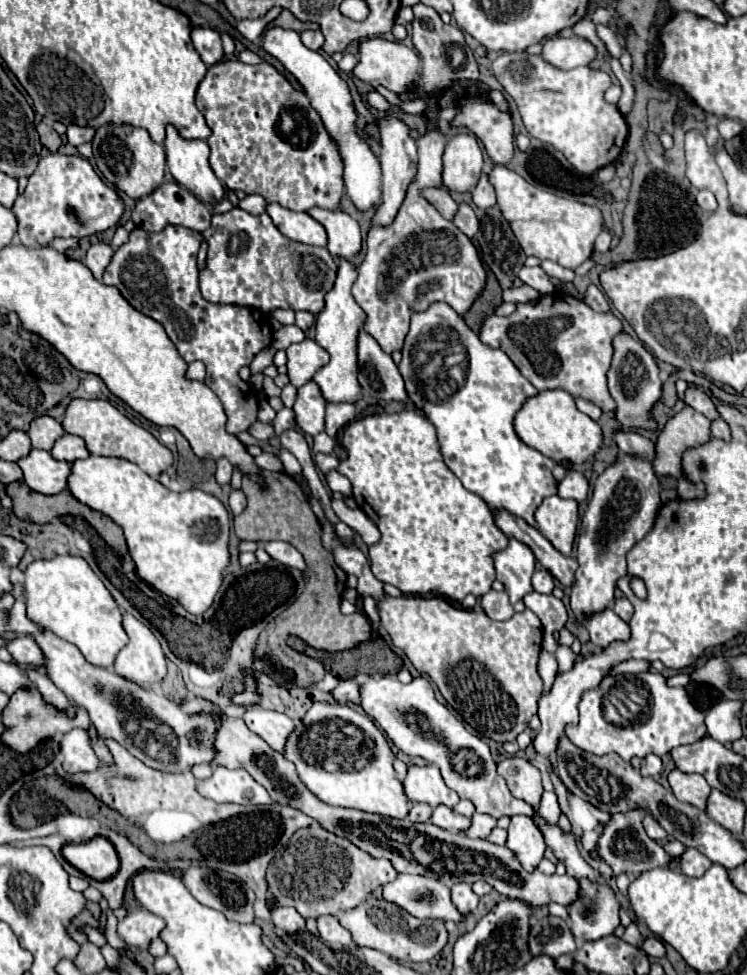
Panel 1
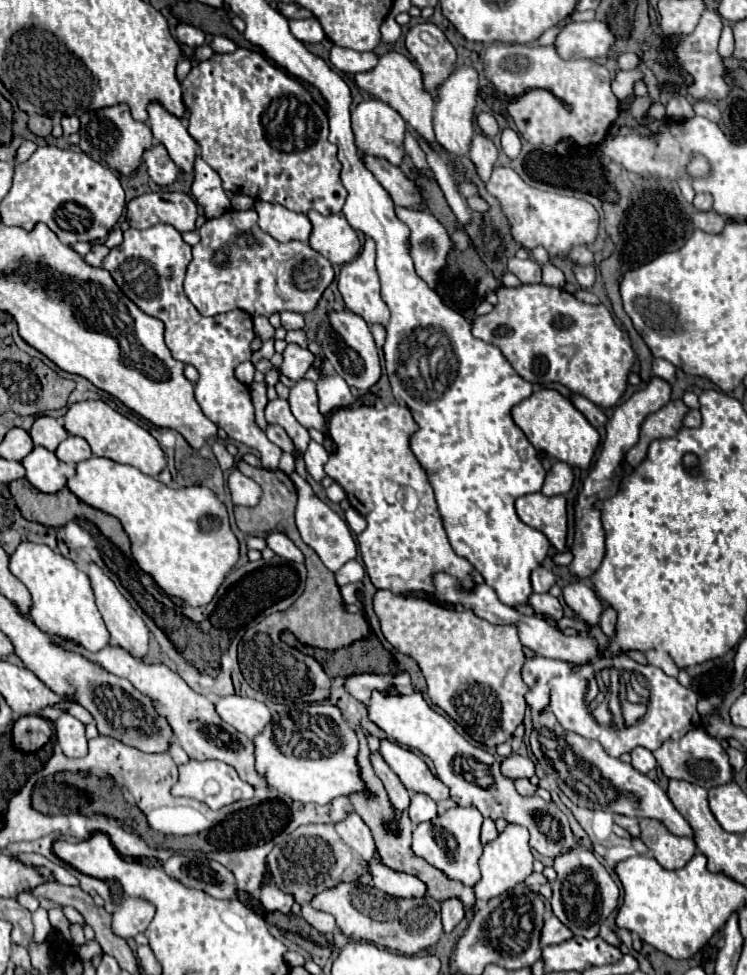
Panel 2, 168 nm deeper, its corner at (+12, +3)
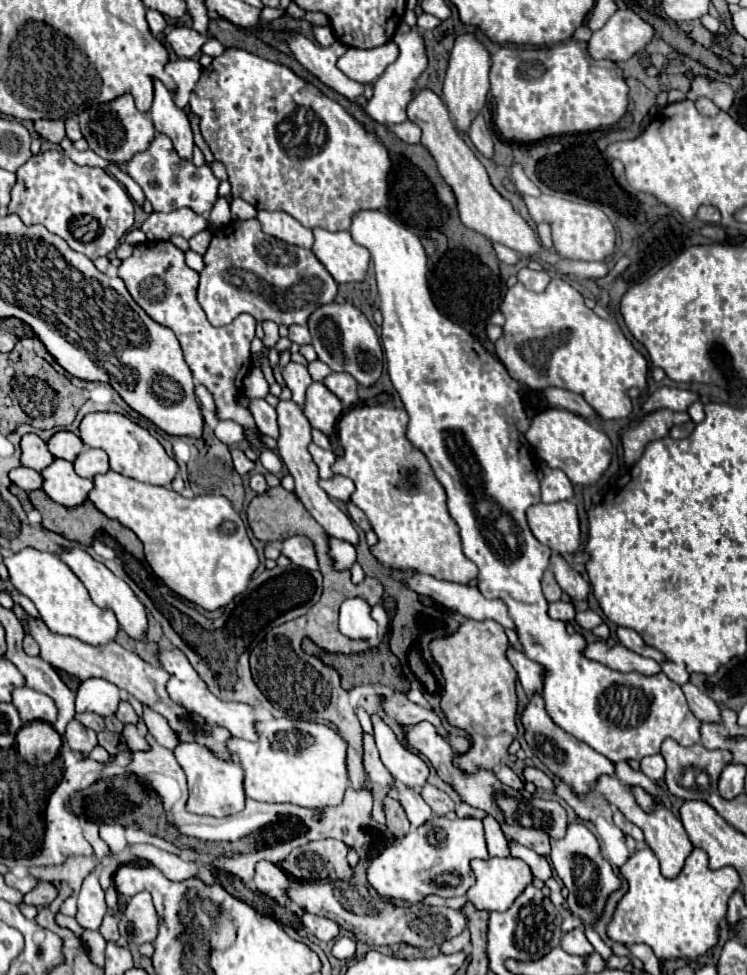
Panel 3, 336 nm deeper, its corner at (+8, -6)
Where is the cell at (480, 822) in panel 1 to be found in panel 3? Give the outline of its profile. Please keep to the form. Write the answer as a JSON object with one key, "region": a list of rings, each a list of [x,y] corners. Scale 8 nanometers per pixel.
{"region":[[[430,818],[424,826],[412,830],[402,840],[382,842],[378,856],[374,852],[366,874],[368,882],[384,898],[402,898],[410,904],[416,904],[428,894],[436,894],[442,898],[464,896],[474,884],[474,874],[470,868],[470,860],[474,858],[488,858],[482,820]]]}

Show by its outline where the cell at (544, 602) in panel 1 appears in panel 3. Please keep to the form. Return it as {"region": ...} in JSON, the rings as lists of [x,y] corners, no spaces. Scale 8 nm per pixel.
{"region":[[[552,602],[550,606],[548,606],[548,614],[550,614],[550,618],[556,618],[556,620],[562,620],[562,622],[570,622],[570,620],[574,620],[574,606],[570,604],[570,602]]]}

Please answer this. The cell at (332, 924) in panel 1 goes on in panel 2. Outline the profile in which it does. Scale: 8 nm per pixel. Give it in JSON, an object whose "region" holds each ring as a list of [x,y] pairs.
{"region":[[[308,903],[302,905],[302,917],[320,933],[324,935],[330,935],[334,929],[336,929],[336,921],[330,913],[324,913],[324,911],[318,911],[318,909],[312,909]]]}

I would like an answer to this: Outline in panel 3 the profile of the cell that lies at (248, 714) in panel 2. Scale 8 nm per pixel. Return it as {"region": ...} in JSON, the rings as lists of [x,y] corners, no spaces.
{"region":[[[170,650],[170,652],[160,652],[158,654],[158,662],[160,666],[170,674],[170,682],[168,682],[168,694],[174,702],[178,702],[180,706],[184,706],[190,712],[200,714],[206,722],[212,722],[216,726],[222,726],[226,730],[230,730],[232,736],[242,738],[242,740],[250,740],[256,742],[258,740],[258,732],[254,730],[256,726],[256,714],[254,708],[248,704],[240,704],[240,702],[222,702],[218,700],[208,688],[206,684],[200,680],[200,676],[196,674],[196,670],[190,666],[188,658],[180,652],[180,650]]]}

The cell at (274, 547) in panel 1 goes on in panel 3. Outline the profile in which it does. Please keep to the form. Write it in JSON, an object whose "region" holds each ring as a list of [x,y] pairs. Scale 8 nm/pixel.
{"region":[[[290,536],[282,542],[282,554],[296,566],[306,570],[318,570],[312,542],[306,536]]]}

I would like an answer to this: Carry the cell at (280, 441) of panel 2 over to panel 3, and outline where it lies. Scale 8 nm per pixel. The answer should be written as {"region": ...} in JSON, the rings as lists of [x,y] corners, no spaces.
{"region":[[[250,400],[250,412],[256,420],[256,426],[262,434],[270,438],[278,438],[278,422],[276,422],[276,410],[266,400]]]}

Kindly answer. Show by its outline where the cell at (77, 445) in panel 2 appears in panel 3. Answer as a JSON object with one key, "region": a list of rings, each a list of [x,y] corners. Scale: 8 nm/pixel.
{"region":[[[94,448],[82,450],[82,454],[78,454],[78,458],[72,464],[74,464],[76,474],[80,474],[84,478],[94,478],[96,474],[104,474],[104,472],[110,470],[106,452],[94,450]]]}

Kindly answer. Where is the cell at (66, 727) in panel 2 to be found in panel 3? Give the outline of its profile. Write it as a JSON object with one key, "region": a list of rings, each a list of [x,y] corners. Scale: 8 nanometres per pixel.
{"region":[[[70,720],[66,726],[66,734],[64,734],[66,744],[70,746],[70,750],[80,752],[84,756],[88,756],[92,752],[92,748],[98,744],[96,742],[96,732],[84,728],[80,722]]]}

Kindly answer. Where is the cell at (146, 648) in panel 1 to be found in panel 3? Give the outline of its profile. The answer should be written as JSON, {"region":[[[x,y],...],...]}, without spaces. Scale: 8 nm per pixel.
{"region":[[[72,548],[72,550],[64,550],[60,552],[60,558],[70,566],[70,570],[82,580],[82,584],[88,588],[90,598],[96,606],[112,610],[116,614],[116,620],[120,624],[120,628],[128,634],[128,638],[132,640],[144,640],[146,632],[148,632],[148,620],[146,620],[146,610],[140,604],[140,600],[136,598],[136,594],[130,590],[130,586],[120,580],[118,576],[114,576],[102,562],[94,560],[86,550],[82,548]]]}

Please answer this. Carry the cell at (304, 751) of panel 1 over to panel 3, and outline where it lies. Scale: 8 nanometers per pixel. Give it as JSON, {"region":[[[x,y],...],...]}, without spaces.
{"region":[[[272,718],[258,722],[256,730],[260,738],[256,742],[246,742],[240,738],[230,738],[228,748],[238,756],[244,768],[244,792],[248,798],[258,802],[288,802],[310,810],[324,810],[326,806],[342,804],[344,792],[350,786],[346,770],[346,740],[328,724],[318,724],[310,720],[288,720]]]}

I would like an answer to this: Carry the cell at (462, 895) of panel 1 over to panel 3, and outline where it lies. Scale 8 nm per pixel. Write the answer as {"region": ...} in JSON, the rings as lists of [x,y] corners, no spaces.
{"region":[[[462,930],[460,936],[452,938],[452,940],[446,940],[440,950],[442,954],[454,954],[454,952],[462,952],[462,950],[468,950],[470,948],[470,932],[468,930]]]}

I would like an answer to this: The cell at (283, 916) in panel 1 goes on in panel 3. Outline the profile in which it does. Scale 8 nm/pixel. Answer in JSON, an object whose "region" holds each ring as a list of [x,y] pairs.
{"region":[[[258,862],[256,866],[256,876],[254,876],[254,886],[258,892],[264,896],[270,896],[274,902],[280,906],[290,906],[290,898],[286,898],[286,886],[290,886],[288,876],[284,874],[282,868],[270,864],[270,862]]]}

